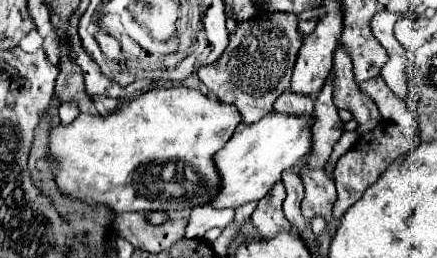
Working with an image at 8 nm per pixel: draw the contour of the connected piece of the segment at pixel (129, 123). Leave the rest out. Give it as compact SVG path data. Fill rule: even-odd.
M169 86L169 88L155 88L149 92L143 92L139 96L135 96L133 100L129 100L127 106L119 106L115 112L107 114L107 116L91 116L91 114L81 114L77 120L73 120L71 124L61 124L49 130L49 140L47 140L47 154L49 154L49 162L55 162L55 170L53 170L53 180L59 188L59 192L71 200L79 200L85 202L89 206L97 206L103 204L107 208L111 208L117 214L123 212L153 212L153 210L163 210L163 212L187 212L195 206L205 206L219 190L219 174L213 166L213 156L215 152L219 152L225 142L233 136L235 128L241 122L241 114L237 112L237 108L231 108L229 104L223 104L215 98L207 98L203 96L199 90L191 90L185 86Z

